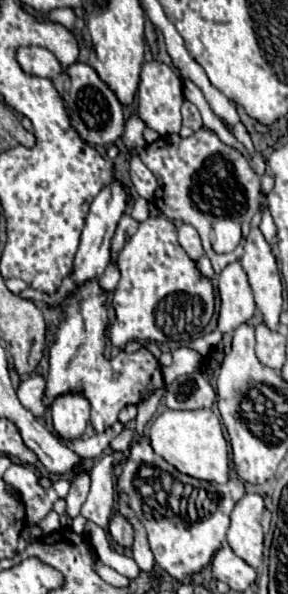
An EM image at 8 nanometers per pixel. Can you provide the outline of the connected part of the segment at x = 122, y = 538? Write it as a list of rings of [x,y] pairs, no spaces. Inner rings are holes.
[[[113,515],[113,519],[109,521],[109,533],[113,537],[113,541],[125,549],[129,549],[133,545],[133,527],[129,525],[127,519],[123,519],[121,515]]]

